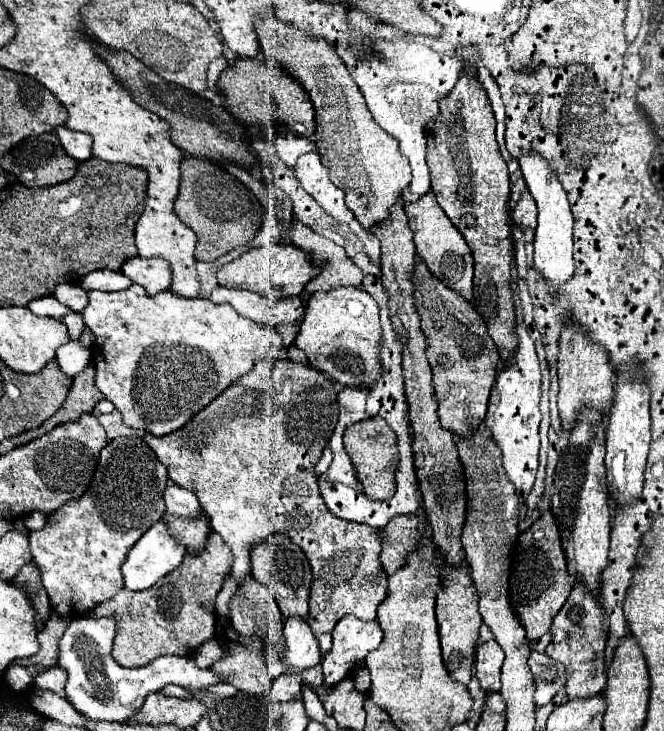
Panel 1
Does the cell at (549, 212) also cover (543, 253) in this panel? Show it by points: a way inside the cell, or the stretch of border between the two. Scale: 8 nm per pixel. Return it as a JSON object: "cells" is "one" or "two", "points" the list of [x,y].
{"cells":"one","points":[[545,233]]}

